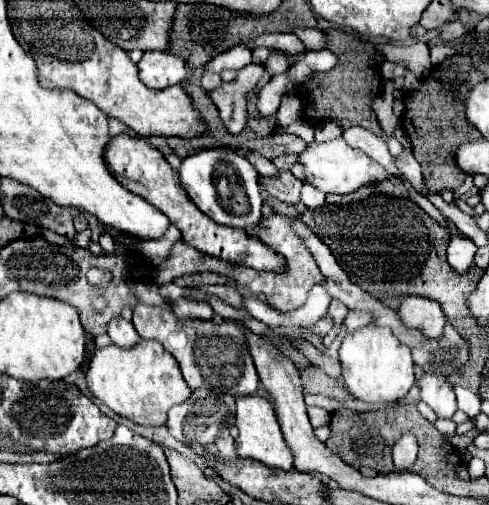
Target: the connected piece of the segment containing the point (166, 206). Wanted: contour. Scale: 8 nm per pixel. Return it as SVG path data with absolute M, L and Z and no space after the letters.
M136 135L114 137L108 143L108 167L128 191L134 191L158 211L162 211L170 219L170 223L180 229L182 241L186 241L190 247L200 249L206 255L216 255L216 259L224 259L226 263L244 263L246 267L256 267L256 271L280 271L280 267L284 267L284 261L280 259L280 255L276 255L276 251L264 247L258 239L252 239L252 235L244 235L244 229L218 225L216 221L200 213L192 199L184 195L184 187L180 187L176 169L172 169L164 155L158 149L150 147L146 139Z

